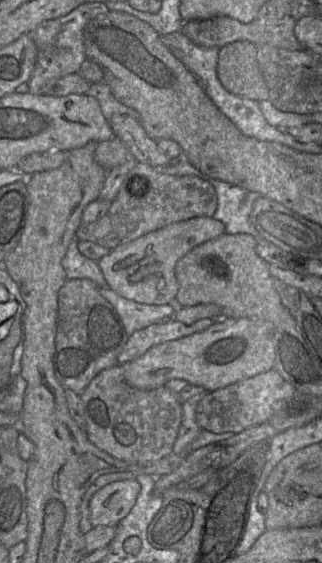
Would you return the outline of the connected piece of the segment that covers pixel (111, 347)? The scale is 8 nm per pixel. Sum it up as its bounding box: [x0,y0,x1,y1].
[54,278,129,395]

